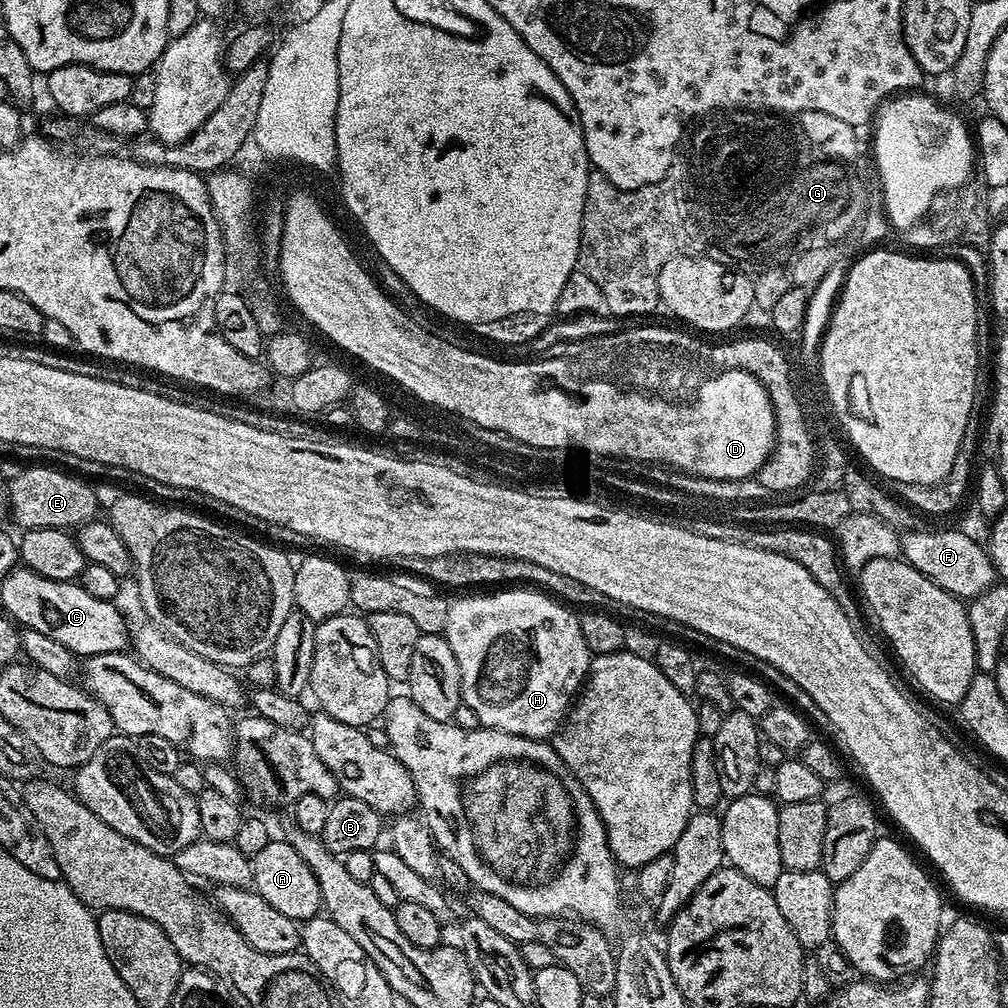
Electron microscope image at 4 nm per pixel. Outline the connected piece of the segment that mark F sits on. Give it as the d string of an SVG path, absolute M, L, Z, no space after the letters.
M908 530L899 537L899 555L914 566L930 582L965 602L981 596L997 583L996 567L988 557L985 545L971 540L964 532L912 532Z

